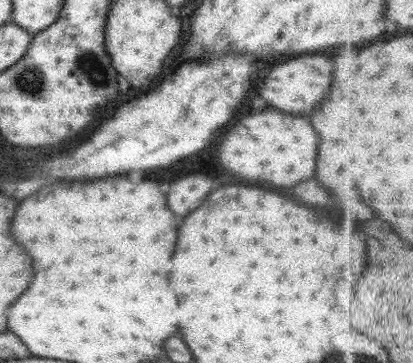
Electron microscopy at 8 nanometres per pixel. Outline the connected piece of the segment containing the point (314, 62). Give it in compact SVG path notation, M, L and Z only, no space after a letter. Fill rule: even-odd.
M299 56L295 60L289 60L285 64L273 66L265 80L257 88L257 96L263 98L263 102L269 108L287 112L287 114L303 114L311 112L311 106L319 104L319 98L323 98L329 92L331 84L331 62L323 56Z

